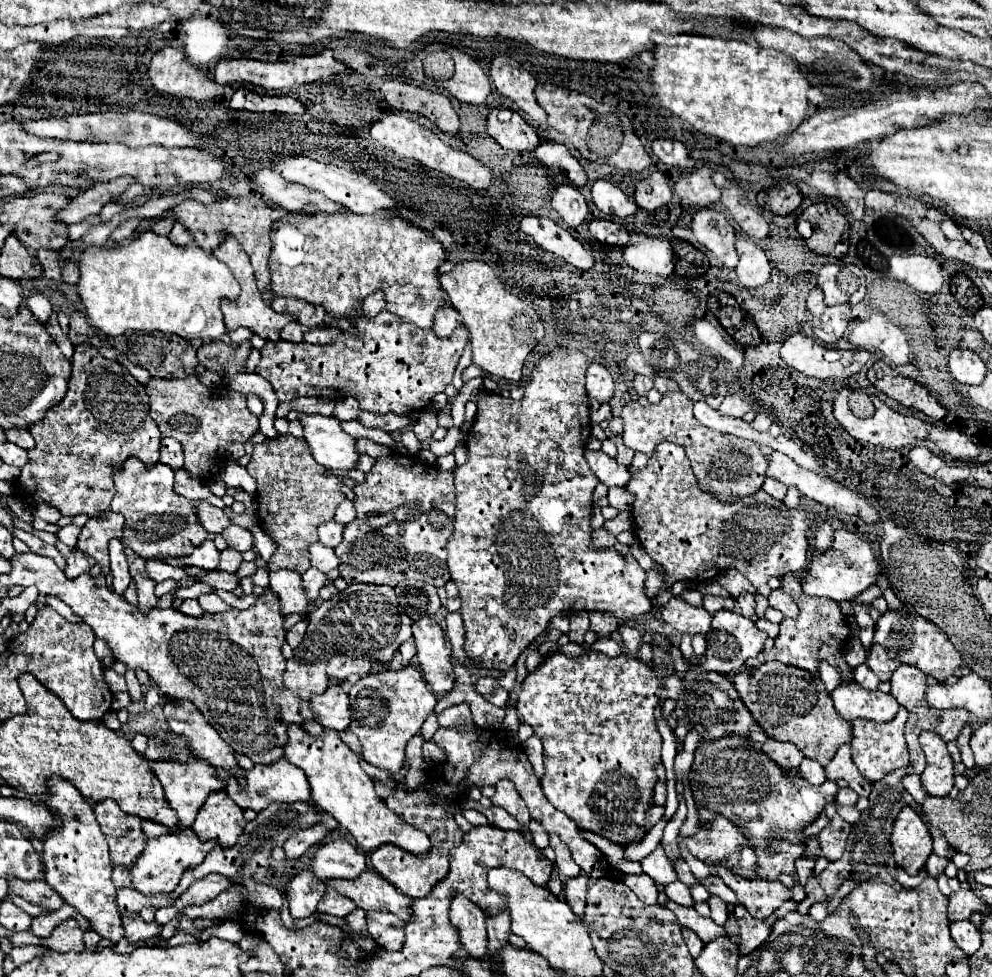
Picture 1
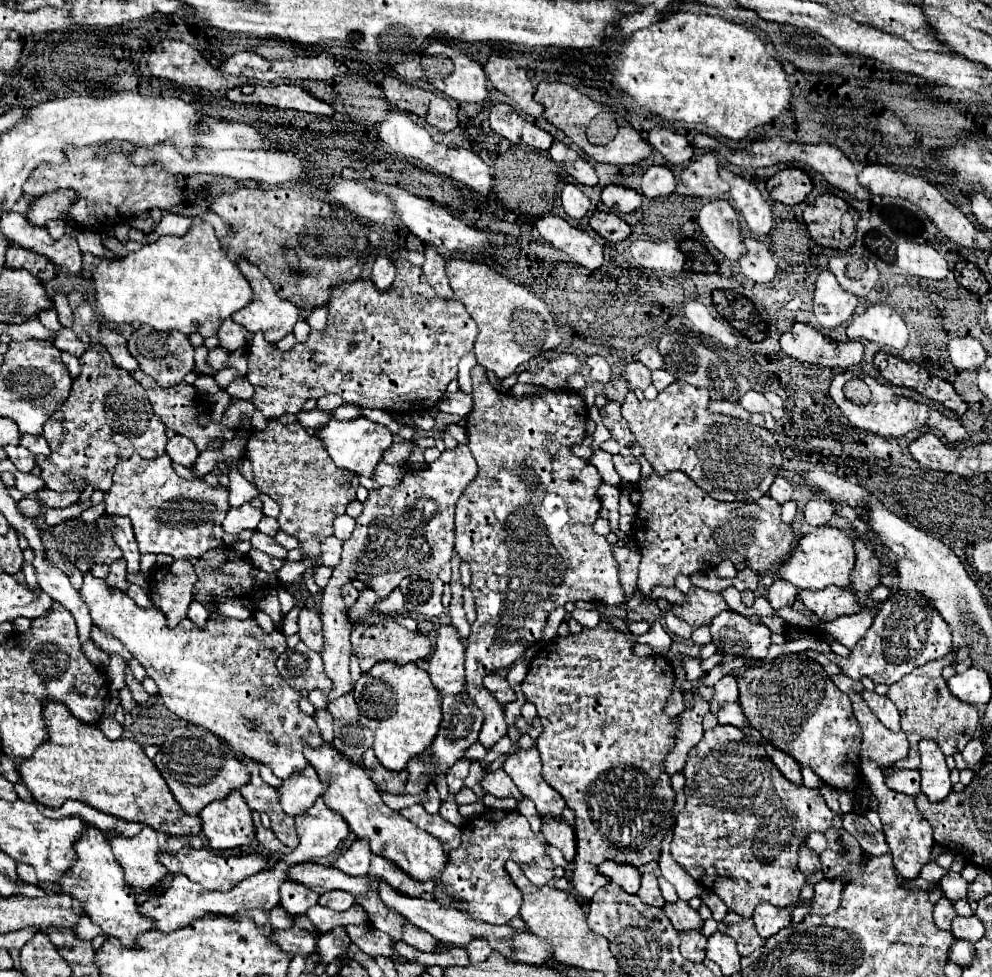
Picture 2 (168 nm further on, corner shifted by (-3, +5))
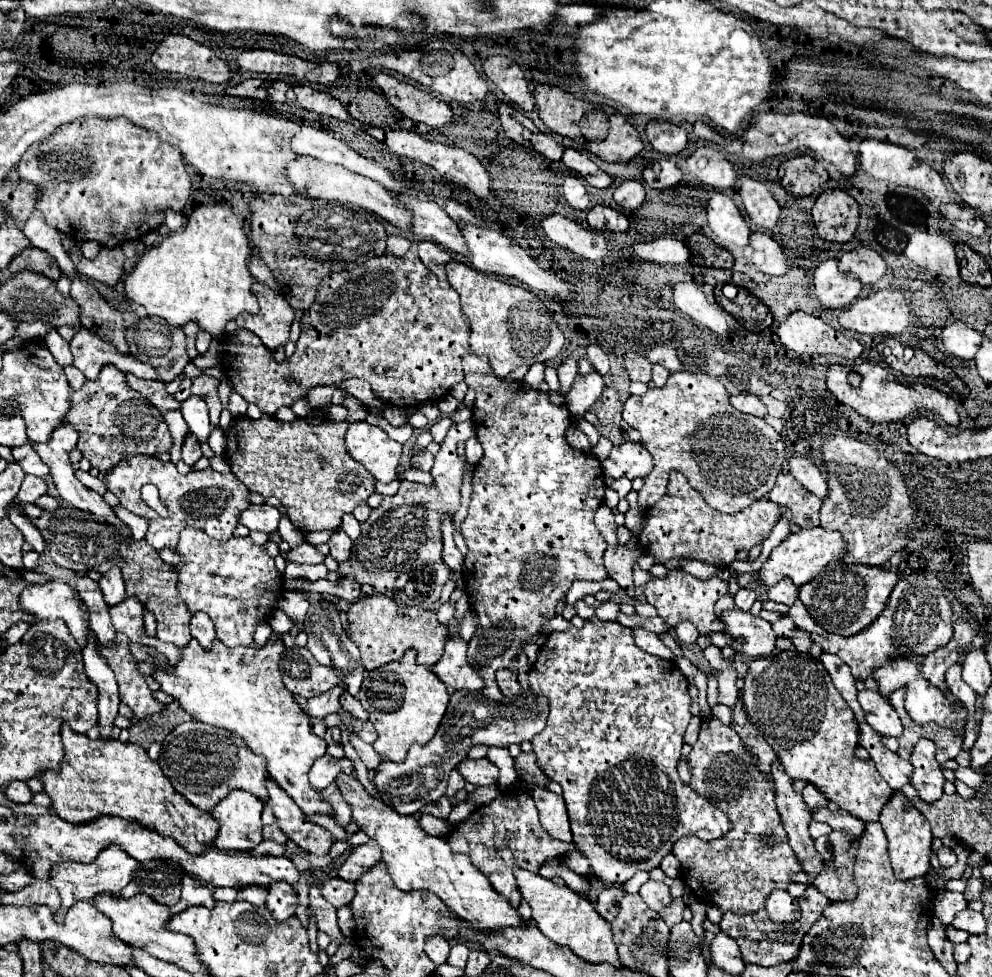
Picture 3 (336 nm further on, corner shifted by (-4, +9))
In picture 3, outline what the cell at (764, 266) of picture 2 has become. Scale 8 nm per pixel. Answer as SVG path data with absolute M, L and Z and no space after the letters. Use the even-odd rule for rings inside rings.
M763 232L751 234L751 240L745 246L745 252L747 252L747 258L757 266L757 270L765 274L783 276L789 268L789 258L779 246L779 242L769 238Z

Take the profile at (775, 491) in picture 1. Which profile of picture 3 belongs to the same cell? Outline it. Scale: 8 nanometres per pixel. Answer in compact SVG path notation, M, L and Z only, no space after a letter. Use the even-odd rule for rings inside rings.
M781 472L777 476L775 486L767 494L769 500L783 506L791 514L791 522L807 528L807 526L819 526L819 510L823 500L819 496L807 492L789 472Z

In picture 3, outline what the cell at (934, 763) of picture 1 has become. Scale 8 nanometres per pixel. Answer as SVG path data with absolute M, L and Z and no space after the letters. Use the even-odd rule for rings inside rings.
M921 738L915 744L909 762L913 764L913 776L909 782L917 790L917 796L929 804L939 800L943 796L945 778L935 760L935 744L927 738Z

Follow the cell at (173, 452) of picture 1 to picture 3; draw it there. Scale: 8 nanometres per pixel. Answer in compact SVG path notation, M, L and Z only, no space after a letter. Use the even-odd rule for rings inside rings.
M189 434L187 440L185 440L185 444L183 444L183 462L187 466L193 466L201 456L203 454L201 454L201 446L199 446L197 436L195 434Z

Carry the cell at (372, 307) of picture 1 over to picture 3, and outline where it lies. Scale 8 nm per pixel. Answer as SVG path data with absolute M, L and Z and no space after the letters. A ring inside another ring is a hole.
M389 236L387 238L387 252L393 252L395 256L403 256L407 254L407 250L411 248L411 242L403 236Z

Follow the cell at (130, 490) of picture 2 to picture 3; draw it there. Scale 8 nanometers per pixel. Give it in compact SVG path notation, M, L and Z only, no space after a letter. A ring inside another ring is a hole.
M129 456L125 464L115 466L103 480L109 490L121 500L121 504L143 518L147 518L149 530L147 530L147 544L151 544L155 550L161 550L163 546L169 546L171 550L177 546L179 532L187 526L203 530L207 536L215 540L229 540L233 536L233 530L239 524L239 512L247 508L249 502L249 490L229 472L219 474L213 468L205 468L201 472L189 472L179 474L173 462L159 462L153 456ZM143 484L155 484L159 488L161 500L169 508L169 516L161 518L157 512L153 512L145 502L141 500L141 486Z

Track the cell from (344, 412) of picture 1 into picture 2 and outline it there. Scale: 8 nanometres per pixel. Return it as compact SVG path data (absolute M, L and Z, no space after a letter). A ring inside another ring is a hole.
M314 408L314 410L310 410L310 412L300 412L298 416L298 422L302 424L302 426L312 426L312 428L316 428L316 426L322 426L326 420L330 420L332 418L332 412L330 410L318 410L318 408Z

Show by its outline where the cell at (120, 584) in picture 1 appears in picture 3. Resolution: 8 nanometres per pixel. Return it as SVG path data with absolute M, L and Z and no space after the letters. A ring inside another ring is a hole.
M115 566L111 568L109 572L105 572L99 580L99 586L101 586L101 592L103 592L103 598L109 606L115 606L123 600L125 596L125 582L123 582L123 576L121 576L121 570Z

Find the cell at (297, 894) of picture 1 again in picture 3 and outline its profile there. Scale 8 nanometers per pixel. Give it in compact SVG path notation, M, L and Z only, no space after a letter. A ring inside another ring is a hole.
M275 882L267 886L267 910L271 916L279 922L289 920L297 910L297 894L293 892L291 884L287 882Z

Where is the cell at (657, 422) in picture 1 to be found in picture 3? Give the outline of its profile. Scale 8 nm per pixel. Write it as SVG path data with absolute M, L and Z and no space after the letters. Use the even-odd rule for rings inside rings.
M671 374L663 388L649 388L643 396L629 396L623 406L623 418L629 426L641 432L641 442L655 460L651 474L643 478L643 488L639 490L641 508L651 508L665 494L669 472L679 470L687 476L691 488L695 488L711 508L723 514L733 514L747 508L755 500L761 500L773 488L775 478L787 460L781 436L763 418L737 412L729 404L725 386L707 374Z

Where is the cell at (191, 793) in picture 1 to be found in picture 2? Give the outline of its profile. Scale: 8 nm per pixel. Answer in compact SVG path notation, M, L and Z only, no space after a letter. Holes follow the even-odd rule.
M194 724L174 728L154 756L154 764L170 786L176 802L190 816L196 816L206 804L226 798L232 790L238 790L250 780L248 770L238 762L234 750L206 728Z

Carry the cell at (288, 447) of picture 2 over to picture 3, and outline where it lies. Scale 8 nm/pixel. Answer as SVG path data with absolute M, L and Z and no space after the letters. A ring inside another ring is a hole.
M343 392L345 396L341 406L347 408L345 422L331 422L323 419L319 424L311 424L307 418L295 418L293 422L281 422L271 416L261 416L259 420L251 420L247 416L233 418L225 432L225 458L231 466L231 472L251 490L261 496L275 496L287 508L289 520L295 528L305 532L321 532L321 530L337 530L343 514L353 512L355 506L367 504L367 498L375 494L375 478L349 456L343 446L343 434L347 432L351 422L363 422L369 416L369 408L363 406L355 396Z

